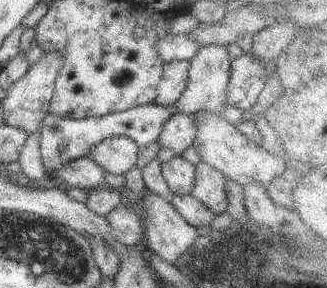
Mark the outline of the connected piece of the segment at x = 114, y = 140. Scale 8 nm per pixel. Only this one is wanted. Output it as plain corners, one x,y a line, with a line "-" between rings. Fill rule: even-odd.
110,136
87,151
87,158
112,175
125,175
136,166
141,147
126,136

